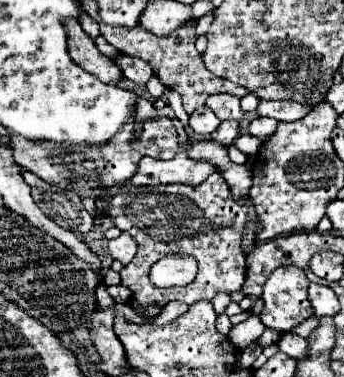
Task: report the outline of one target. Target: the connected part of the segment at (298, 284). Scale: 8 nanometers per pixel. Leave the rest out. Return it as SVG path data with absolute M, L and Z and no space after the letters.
M288 265L288 267L278 267L266 281L264 285L264 293L262 293L262 299L266 303L264 311L260 313L260 319L266 327L278 331L278 333L286 333L286 331L292 331L298 323L310 319L314 315L314 309L308 301L308 285L310 281L306 279L304 275L304 269L300 267L294 267L294 265Z

